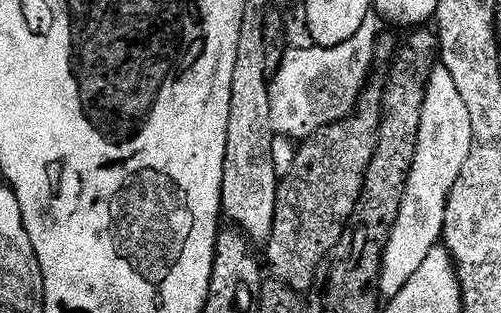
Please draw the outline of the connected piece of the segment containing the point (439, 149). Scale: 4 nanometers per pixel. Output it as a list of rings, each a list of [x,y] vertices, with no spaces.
[[[437,65],[425,89],[417,153],[407,178],[407,188],[403,194],[399,216],[385,245],[378,285],[384,296],[392,297],[401,293],[409,277],[413,277],[413,273],[421,269],[425,257],[429,257],[434,247],[440,246],[449,193],[457,177],[461,177],[465,161],[469,161],[472,145],[473,121],[469,121],[469,109],[465,109],[465,101],[457,90],[456,82],[453,81],[453,73],[449,73],[447,67]]]

